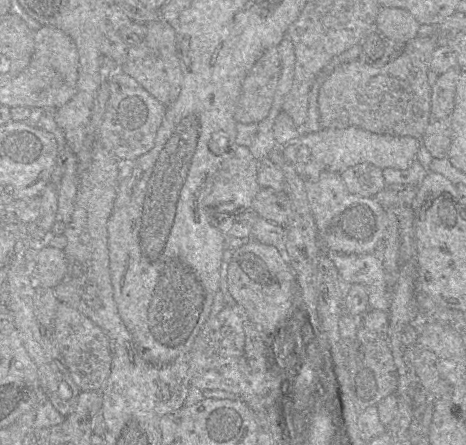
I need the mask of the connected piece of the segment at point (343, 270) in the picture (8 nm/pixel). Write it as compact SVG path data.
M382 244L368 254L345 254L327 251L341 279L348 285L362 284L369 297L369 309L388 311L390 290L383 265Z

